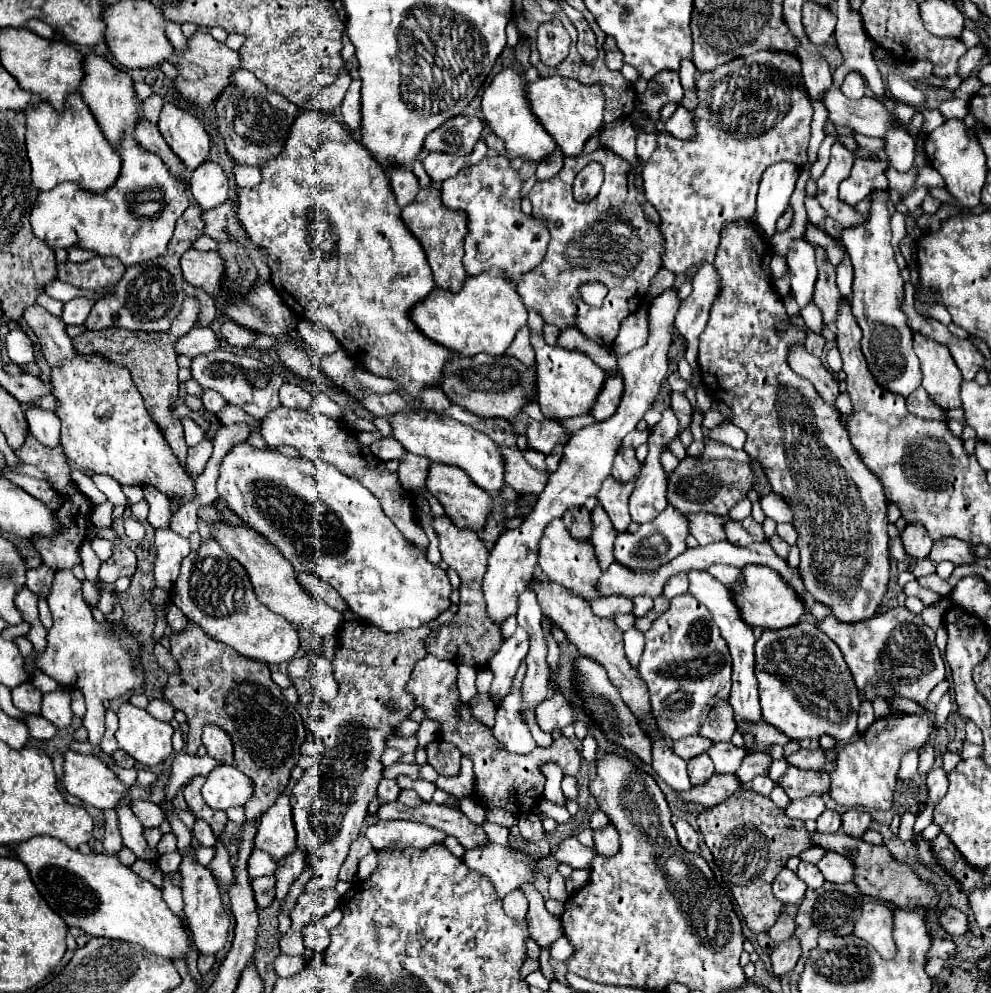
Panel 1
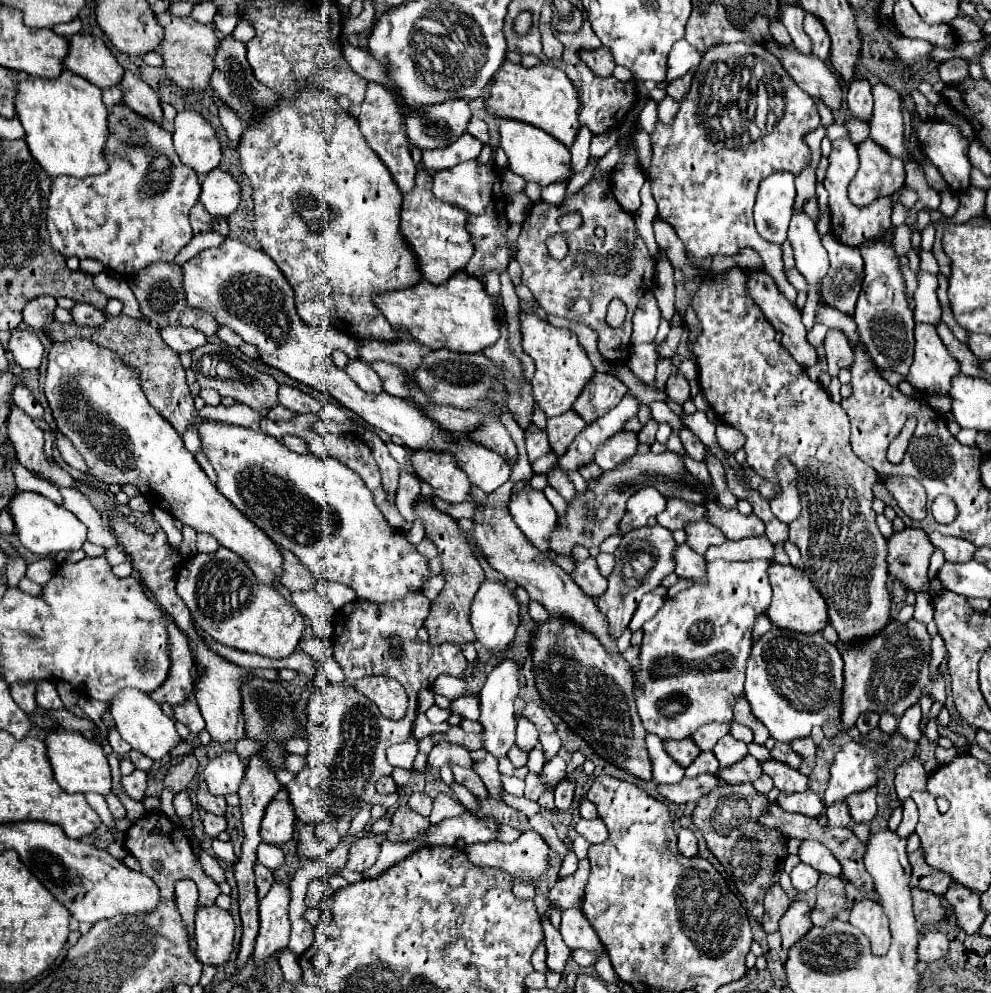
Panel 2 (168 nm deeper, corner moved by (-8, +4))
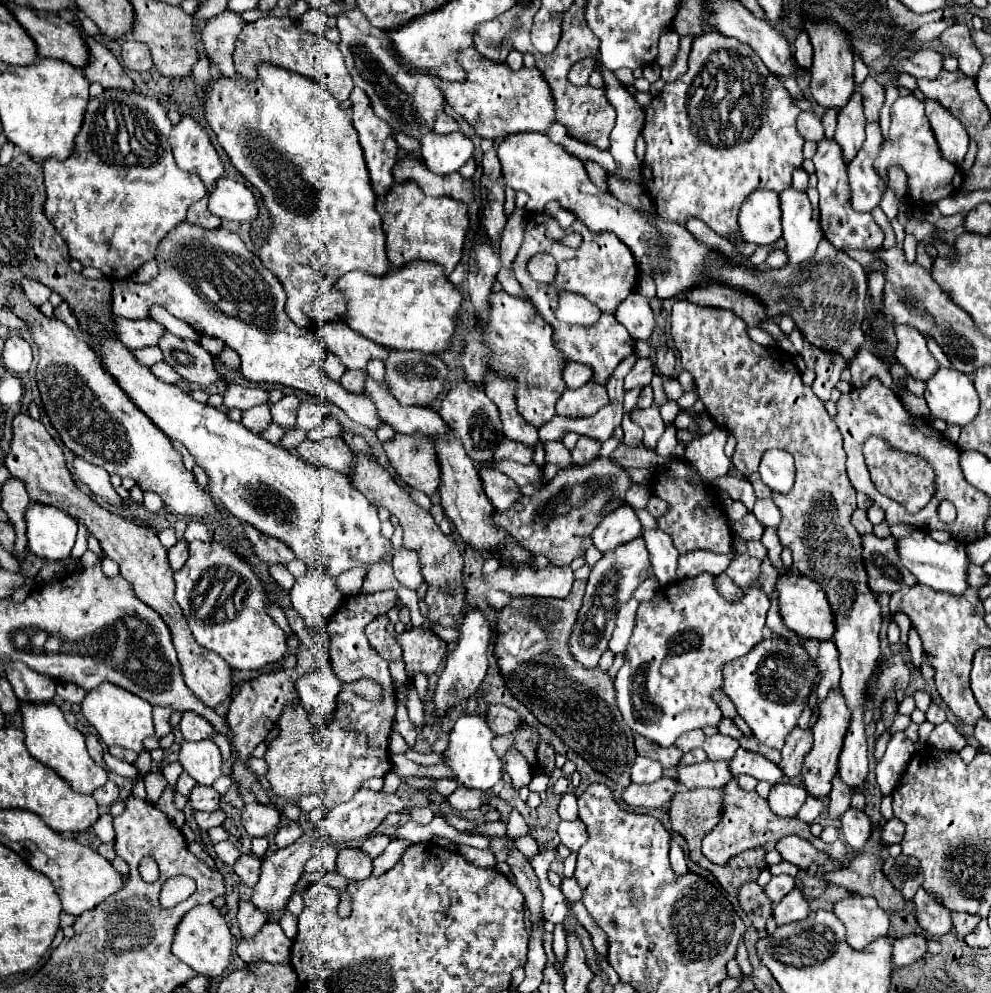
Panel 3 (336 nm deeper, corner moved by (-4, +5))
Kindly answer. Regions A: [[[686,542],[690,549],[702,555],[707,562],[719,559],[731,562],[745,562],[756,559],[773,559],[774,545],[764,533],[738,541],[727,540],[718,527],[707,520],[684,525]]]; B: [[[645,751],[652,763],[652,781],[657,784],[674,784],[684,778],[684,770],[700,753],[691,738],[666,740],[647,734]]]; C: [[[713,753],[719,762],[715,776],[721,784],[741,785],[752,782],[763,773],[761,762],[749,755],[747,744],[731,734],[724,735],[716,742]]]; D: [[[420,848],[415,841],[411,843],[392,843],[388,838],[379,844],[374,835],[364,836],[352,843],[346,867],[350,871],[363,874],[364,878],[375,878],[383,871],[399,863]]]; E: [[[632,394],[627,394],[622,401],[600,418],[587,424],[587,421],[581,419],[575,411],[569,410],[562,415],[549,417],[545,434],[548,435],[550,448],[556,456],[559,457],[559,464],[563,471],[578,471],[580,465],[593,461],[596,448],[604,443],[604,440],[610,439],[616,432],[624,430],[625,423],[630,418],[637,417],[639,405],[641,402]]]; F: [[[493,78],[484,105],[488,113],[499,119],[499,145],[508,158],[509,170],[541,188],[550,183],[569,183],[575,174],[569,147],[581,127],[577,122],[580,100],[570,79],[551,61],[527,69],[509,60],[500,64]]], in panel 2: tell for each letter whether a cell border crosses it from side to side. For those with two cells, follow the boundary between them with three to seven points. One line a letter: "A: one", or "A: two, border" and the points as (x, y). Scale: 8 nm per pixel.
A: two, border (726, 540), (720, 544), (711, 545), (704, 552), (704, 555)
B: two, border (663, 741), (663, 750), (684, 768)
C: two, border (748, 754), (728, 766), (719, 768)
D: two, border (381, 844), (376, 861), (363, 874)
E: two, border (587, 424), (573, 437), (565, 451), (558, 456)
F: two, border (499, 119), (510, 118), (537, 126), (568, 147)

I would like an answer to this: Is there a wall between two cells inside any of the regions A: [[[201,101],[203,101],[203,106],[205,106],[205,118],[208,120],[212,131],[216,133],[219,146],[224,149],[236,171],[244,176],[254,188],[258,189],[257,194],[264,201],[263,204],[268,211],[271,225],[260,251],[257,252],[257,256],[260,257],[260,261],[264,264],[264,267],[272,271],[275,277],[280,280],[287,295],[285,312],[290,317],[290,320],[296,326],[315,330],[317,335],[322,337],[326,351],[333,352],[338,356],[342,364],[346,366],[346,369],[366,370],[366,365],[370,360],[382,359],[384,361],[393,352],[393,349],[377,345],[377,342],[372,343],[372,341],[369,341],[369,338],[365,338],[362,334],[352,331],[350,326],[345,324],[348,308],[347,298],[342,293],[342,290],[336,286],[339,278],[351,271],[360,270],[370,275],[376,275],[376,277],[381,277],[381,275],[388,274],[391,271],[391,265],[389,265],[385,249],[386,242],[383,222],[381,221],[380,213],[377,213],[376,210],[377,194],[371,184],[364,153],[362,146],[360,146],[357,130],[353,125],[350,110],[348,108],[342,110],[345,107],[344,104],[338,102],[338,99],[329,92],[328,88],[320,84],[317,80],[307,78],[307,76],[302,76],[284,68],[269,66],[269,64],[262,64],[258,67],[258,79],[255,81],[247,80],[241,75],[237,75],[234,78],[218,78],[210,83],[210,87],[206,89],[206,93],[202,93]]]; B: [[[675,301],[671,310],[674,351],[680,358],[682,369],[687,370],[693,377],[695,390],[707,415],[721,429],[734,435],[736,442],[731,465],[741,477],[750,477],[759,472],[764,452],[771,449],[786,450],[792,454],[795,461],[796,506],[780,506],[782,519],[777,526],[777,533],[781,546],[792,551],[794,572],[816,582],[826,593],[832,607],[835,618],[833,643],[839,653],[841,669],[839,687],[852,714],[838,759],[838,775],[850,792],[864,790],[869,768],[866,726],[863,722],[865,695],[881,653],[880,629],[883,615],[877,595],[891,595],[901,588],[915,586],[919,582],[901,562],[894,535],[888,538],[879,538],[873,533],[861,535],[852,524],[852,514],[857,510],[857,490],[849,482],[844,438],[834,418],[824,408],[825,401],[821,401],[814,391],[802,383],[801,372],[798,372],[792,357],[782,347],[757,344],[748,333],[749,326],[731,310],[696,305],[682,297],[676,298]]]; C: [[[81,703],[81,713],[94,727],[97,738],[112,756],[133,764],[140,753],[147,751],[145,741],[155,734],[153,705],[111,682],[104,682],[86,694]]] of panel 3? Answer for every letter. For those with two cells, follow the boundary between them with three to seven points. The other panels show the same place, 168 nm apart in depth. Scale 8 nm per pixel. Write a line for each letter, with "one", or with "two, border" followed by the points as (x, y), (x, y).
A: two, border (344, 322), (327, 321), (316, 332)
B: two, border (861, 535), (861, 555), (867, 571), (867, 584), (877, 594)
C: two, border (106, 748), (108, 746), (129, 748), (137, 755)

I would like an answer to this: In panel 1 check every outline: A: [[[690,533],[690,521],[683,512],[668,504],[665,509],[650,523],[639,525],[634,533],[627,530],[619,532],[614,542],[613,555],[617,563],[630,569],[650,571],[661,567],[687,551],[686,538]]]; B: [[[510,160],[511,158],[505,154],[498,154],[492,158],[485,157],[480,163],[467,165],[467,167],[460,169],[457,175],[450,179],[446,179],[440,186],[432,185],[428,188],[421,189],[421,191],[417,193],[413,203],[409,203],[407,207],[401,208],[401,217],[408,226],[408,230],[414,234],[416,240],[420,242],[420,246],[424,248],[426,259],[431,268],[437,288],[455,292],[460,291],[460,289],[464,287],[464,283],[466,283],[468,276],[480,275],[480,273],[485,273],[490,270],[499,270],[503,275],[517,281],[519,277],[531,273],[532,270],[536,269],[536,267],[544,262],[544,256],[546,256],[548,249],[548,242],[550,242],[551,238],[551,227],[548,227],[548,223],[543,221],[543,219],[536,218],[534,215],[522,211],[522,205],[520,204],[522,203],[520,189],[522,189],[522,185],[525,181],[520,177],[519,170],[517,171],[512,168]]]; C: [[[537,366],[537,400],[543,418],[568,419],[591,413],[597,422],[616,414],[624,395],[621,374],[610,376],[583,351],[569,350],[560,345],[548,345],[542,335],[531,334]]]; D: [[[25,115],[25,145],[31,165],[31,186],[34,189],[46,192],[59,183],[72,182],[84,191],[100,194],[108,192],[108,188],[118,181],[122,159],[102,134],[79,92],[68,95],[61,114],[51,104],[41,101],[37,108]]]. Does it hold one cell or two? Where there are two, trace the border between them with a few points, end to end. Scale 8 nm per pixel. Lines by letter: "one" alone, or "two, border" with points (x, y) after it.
A: one
B: two, border (440, 186), (443, 203), (453, 209), (462, 210), (467, 217), (462, 261), (469, 275)
C: two, border (608, 376), (603, 383), (602, 390), (595, 400), (591, 412)
D: one

